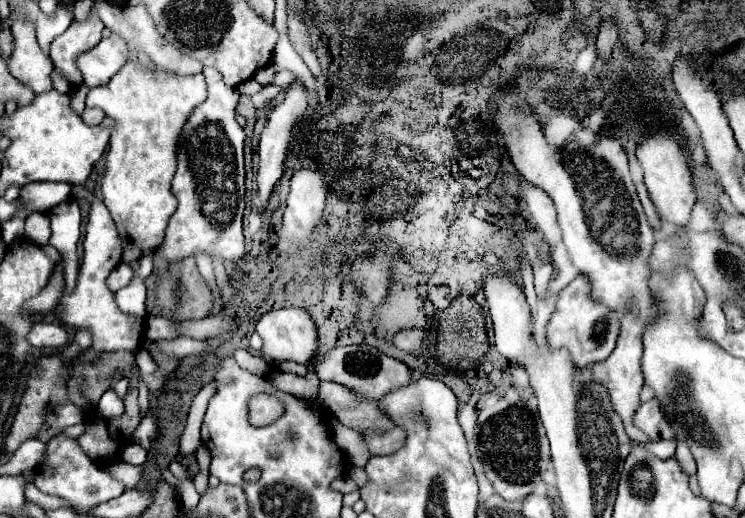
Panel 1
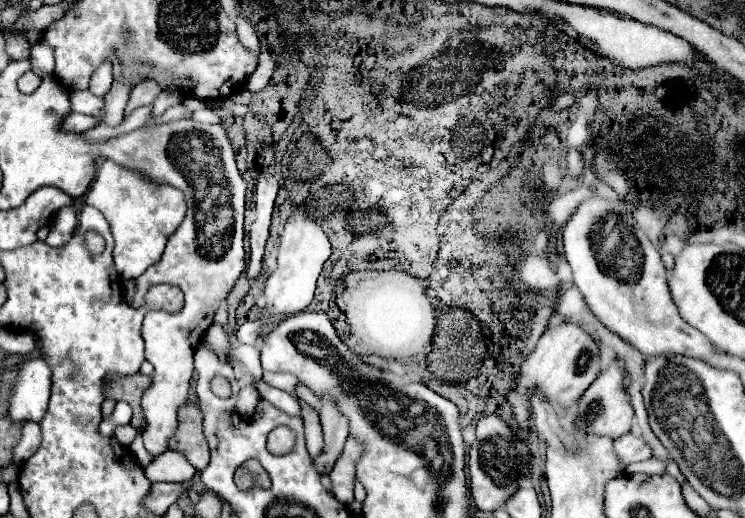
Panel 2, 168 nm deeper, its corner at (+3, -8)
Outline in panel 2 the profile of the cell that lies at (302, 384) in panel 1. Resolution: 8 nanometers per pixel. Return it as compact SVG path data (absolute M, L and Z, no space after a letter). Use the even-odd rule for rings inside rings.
M254 386L242 388L236 400L236 412L242 416L252 416L256 404L258 404L258 390Z

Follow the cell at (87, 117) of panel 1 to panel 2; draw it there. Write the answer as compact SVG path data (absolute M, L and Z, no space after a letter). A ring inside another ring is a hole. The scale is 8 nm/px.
M70 112L70 116L66 116L66 120L62 120L62 130L64 132L86 132L86 130L90 130L94 126L96 126L94 116L76 114L76 112Z

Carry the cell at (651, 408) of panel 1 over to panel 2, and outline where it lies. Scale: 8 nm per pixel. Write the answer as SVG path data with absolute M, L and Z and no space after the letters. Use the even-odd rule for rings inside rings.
M626 434L626 436L618 438L614 442L614 452L616 452L620 464L624 464L624 466L628 466L632 462L642 462L642 460L652 456L652 450L644 442L644 438L634 436L634 434Z

